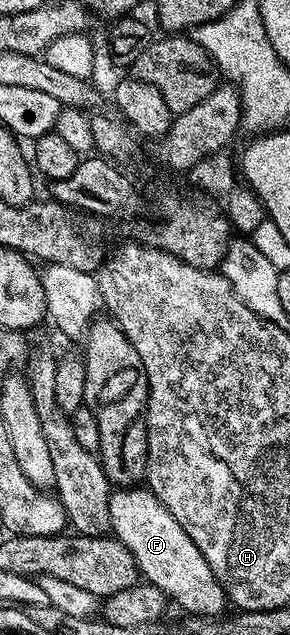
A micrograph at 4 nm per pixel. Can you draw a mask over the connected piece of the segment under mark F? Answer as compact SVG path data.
M118 487L110 495L110 533L117 537L128 551L132 551L132 559L136 559L138 572L149 584L160 587L164 595L171 602L174 601L183 609L187 615L199 617L221 617L227 612L228 598L222 585L212 575L212 567L200 555L196 543L188 539L188 531L176 523L176 519L160 503L160 499L155 493L151 493L146 487Z

